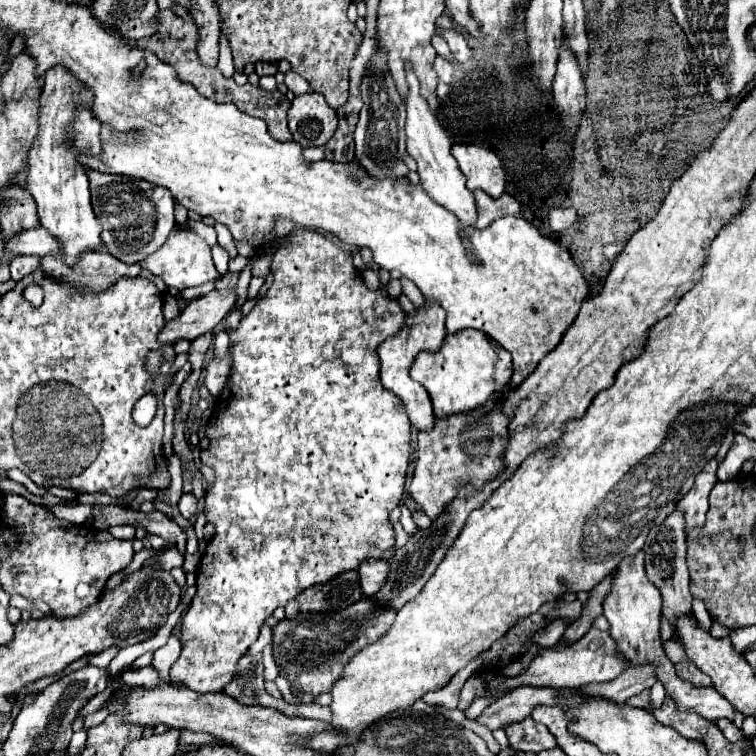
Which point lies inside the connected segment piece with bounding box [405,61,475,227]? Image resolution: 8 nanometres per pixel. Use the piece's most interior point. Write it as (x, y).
(427, 142)

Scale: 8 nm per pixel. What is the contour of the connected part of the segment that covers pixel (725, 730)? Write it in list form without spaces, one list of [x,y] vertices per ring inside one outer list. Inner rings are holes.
[[[717,719],[717,725],[719,725],[721,733],[725,735],[725,739],[731,741],[731,743],[739,743],[739,741],[745,741],[745,739],[747,739],[747,737],[743,735],[743,731],[739,731],[729,719]]]

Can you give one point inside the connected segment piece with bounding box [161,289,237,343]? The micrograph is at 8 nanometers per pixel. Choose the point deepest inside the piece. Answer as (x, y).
(204, 314)

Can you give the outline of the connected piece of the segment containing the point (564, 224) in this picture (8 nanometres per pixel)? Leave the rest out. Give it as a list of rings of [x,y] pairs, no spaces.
[[[553,209],[549,211],[549,225],[553,231],[563,231],[575,221],[575,209]]]

